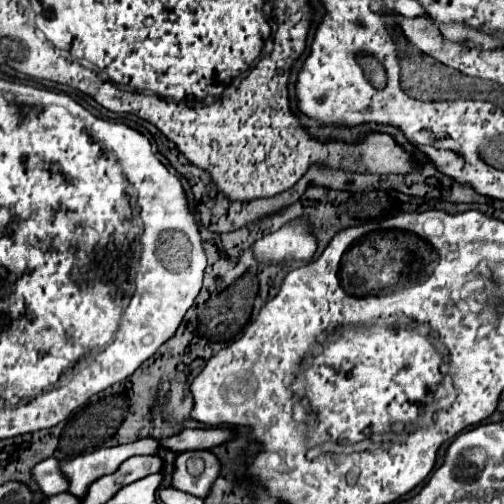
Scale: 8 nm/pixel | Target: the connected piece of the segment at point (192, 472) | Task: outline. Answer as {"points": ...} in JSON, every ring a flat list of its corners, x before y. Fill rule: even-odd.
{"points":[[187,451,175,457,171,487,195,497,207,497,211,483,219,475,219,461,211,451]]}

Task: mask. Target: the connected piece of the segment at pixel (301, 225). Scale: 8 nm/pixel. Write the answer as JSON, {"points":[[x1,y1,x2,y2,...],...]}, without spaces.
{"points":[[297,219,287,223,275,233,265,235,255,241,255,257,263,261,285,261,289,257,303,257,309,261,315,251,315,237,305,219]]}

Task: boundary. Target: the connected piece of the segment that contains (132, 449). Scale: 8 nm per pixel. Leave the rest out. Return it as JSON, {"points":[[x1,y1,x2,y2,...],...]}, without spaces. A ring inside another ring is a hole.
{"points":[[147,437,127,445,117,445,117,447,97,449,93,453,77,455,75,459,63,459,59,461,59,469,69,481,67,493,81,499,91,479,99,479,103,475,109,475,111,471,117,471,119,465,133,455,155,455,157,451,159,451,159,441]]}

